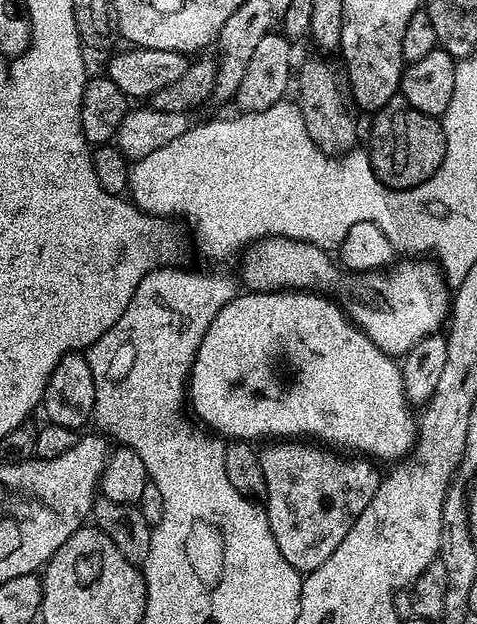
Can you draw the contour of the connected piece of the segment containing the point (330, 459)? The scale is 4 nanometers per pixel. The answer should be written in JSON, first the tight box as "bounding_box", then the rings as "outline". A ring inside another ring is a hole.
{"bounding_box":[259,442,382,572],"outline":[[[272,442],[264,447],[259,449],[262,474],[266,478],[263,503],[274,542],[278,542],[282,558],[286,558],[297,572],[313,572],[338,550],[342,538],[350,534],[350,526],[354,526],[358,514],[370,506],[382,472],[371,459],[337,454],[308,442]]]}

